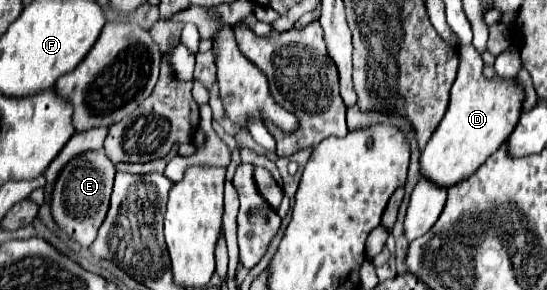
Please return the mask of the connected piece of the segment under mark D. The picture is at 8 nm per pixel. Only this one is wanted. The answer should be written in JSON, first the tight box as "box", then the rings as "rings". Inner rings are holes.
{"box":[421,45,525,187],"rings":[[[461,45],[459,53],[461,65],[451,87],[447,113],[421,155],[421,175],[429,177],[441,187],[451,187],[453,183],[473,175],[485,163],[485,159],[509,139],[521,117],[525,101],[525,91],[517,79],[483,77],[483,59],[473,45]]]}

